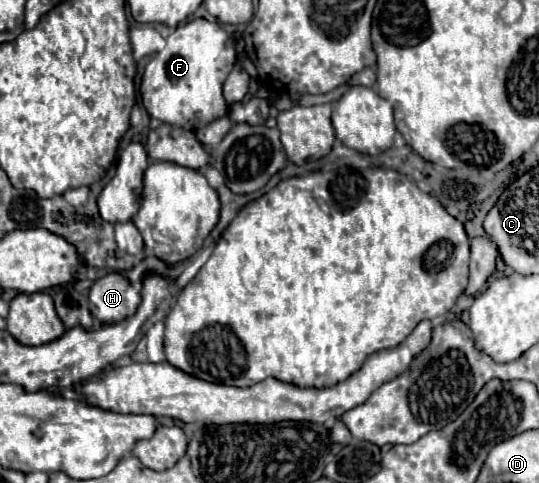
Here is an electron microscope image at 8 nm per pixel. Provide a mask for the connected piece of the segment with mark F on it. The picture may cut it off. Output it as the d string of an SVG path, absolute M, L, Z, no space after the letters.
M193 19L179 25L175 33L167 37L165 49L155 53L155 57L145 67L141 81L145 109L153 119L189 131L197 131L211 121L225 117L229 105L221 87L231 73L235 59L235 41L217 23L207 19Z

